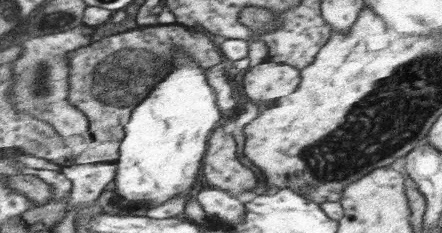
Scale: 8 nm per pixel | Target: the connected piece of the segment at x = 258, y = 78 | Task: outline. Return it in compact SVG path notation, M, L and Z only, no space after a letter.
M268 60L250 68L244 79L245 92L256 103L279 101L298 91L303 82L300 68Z

